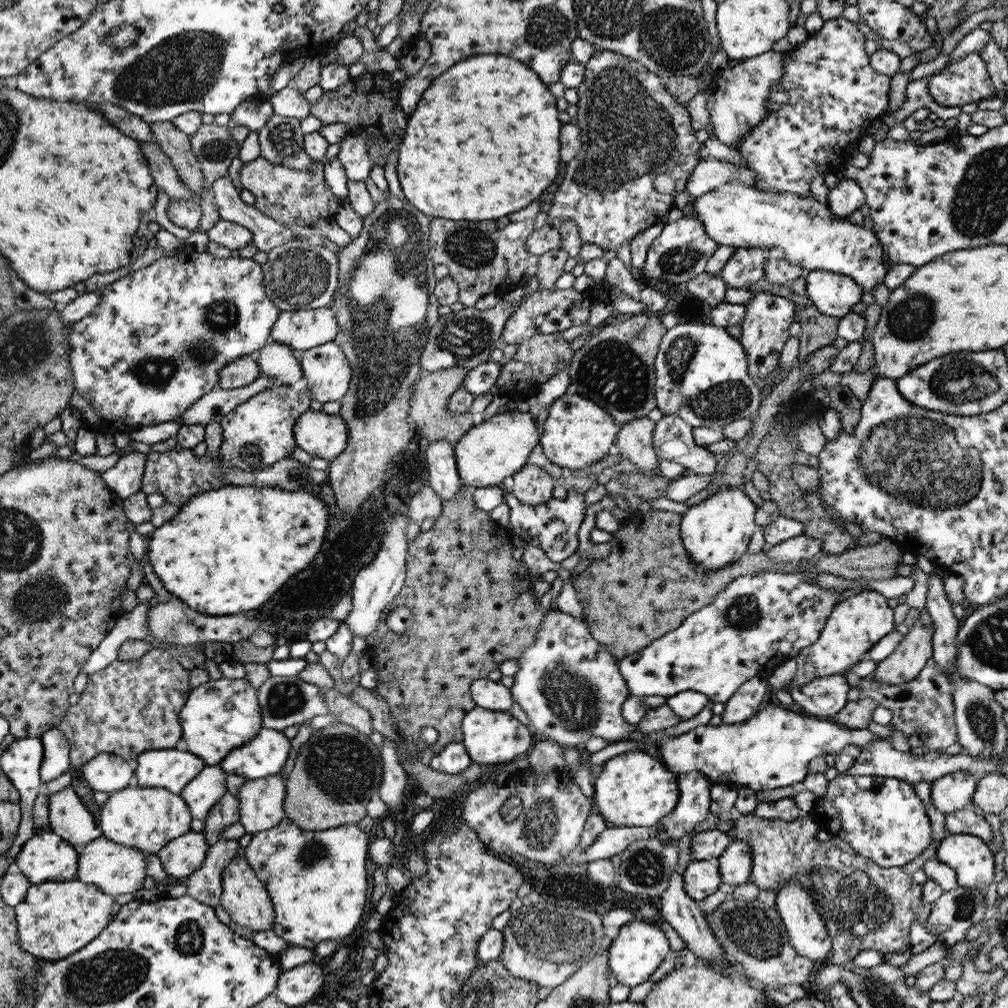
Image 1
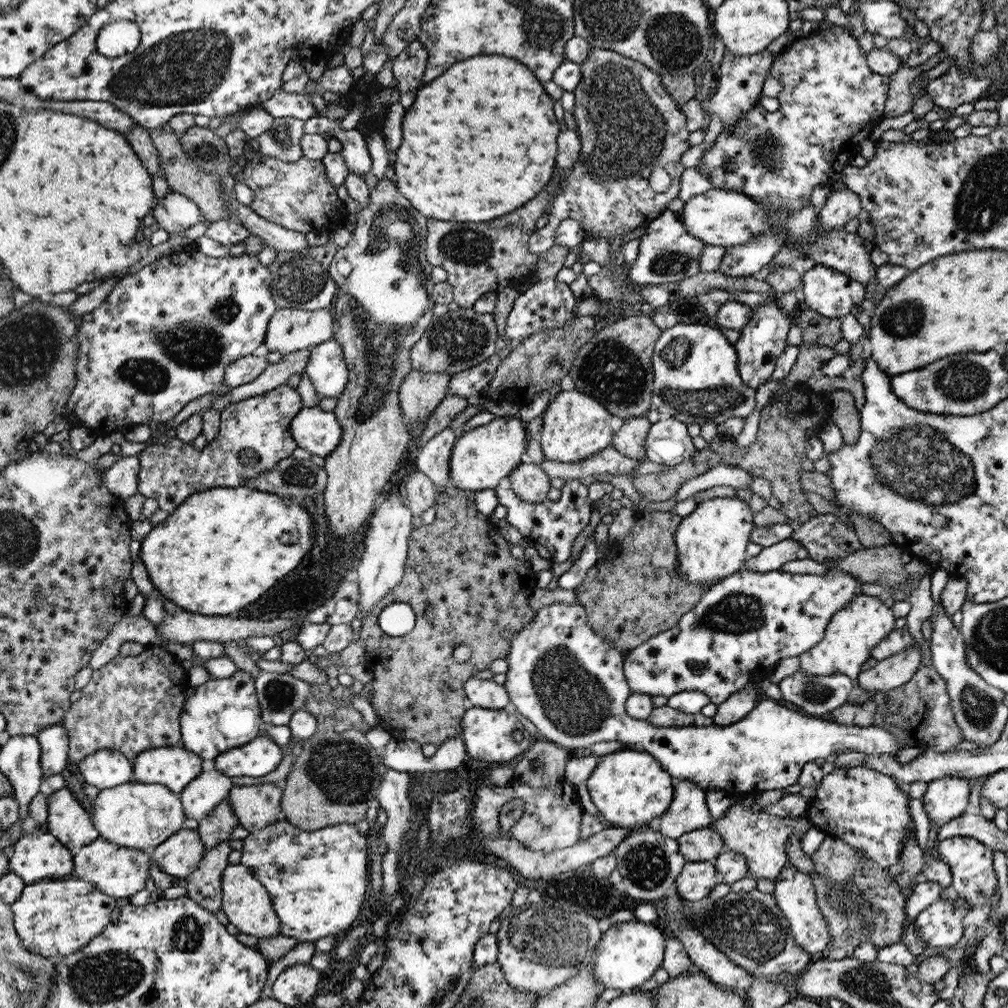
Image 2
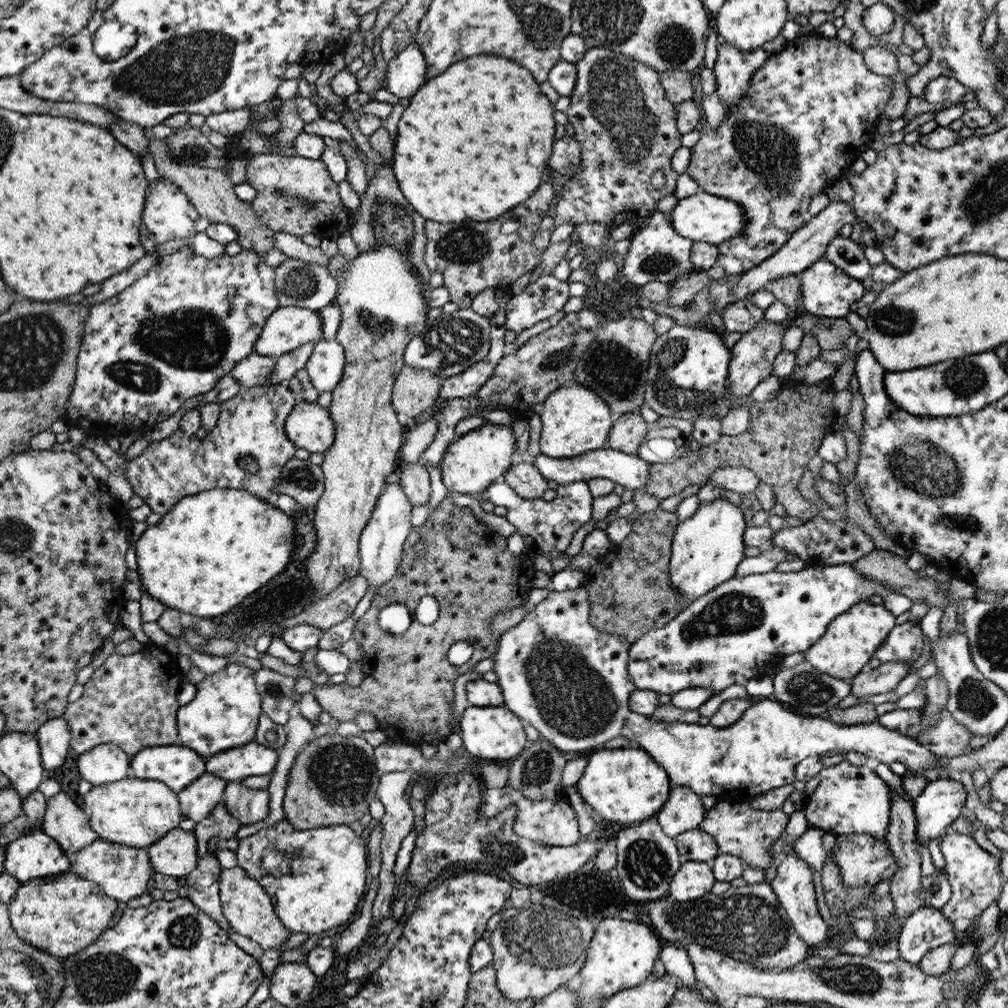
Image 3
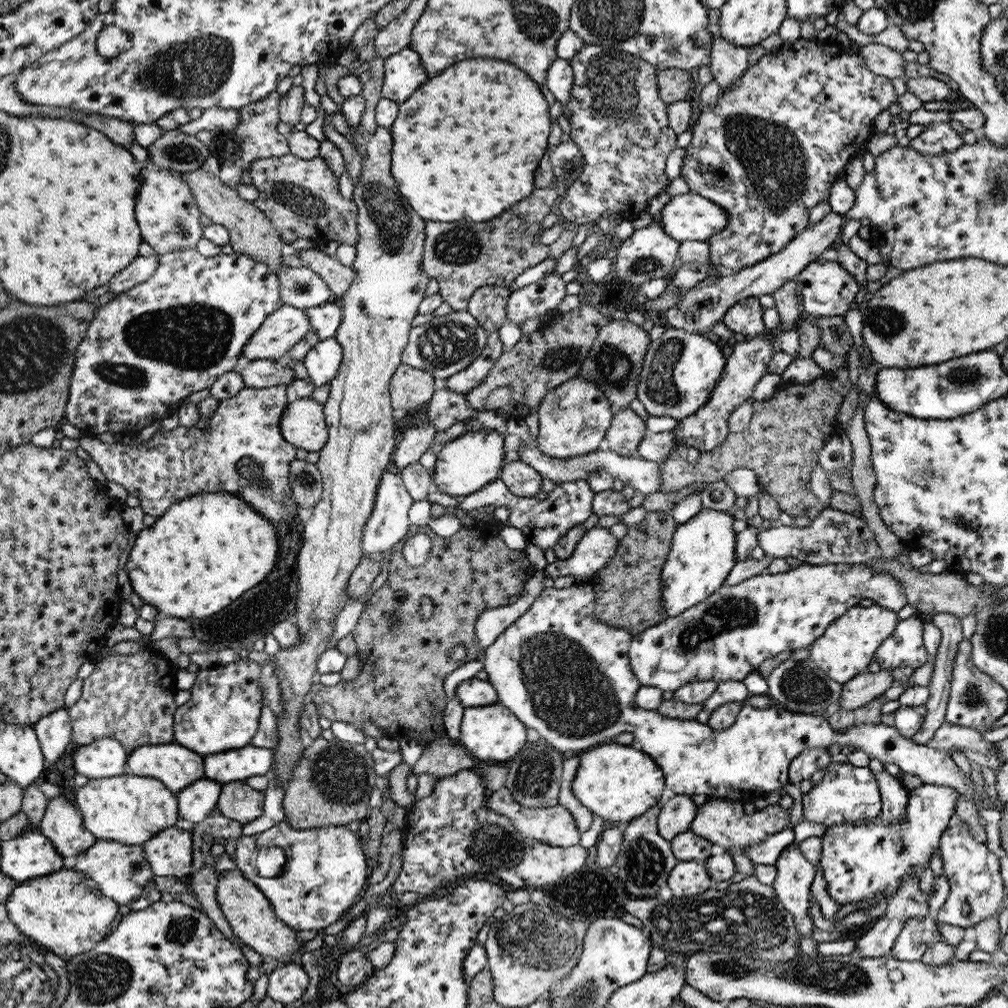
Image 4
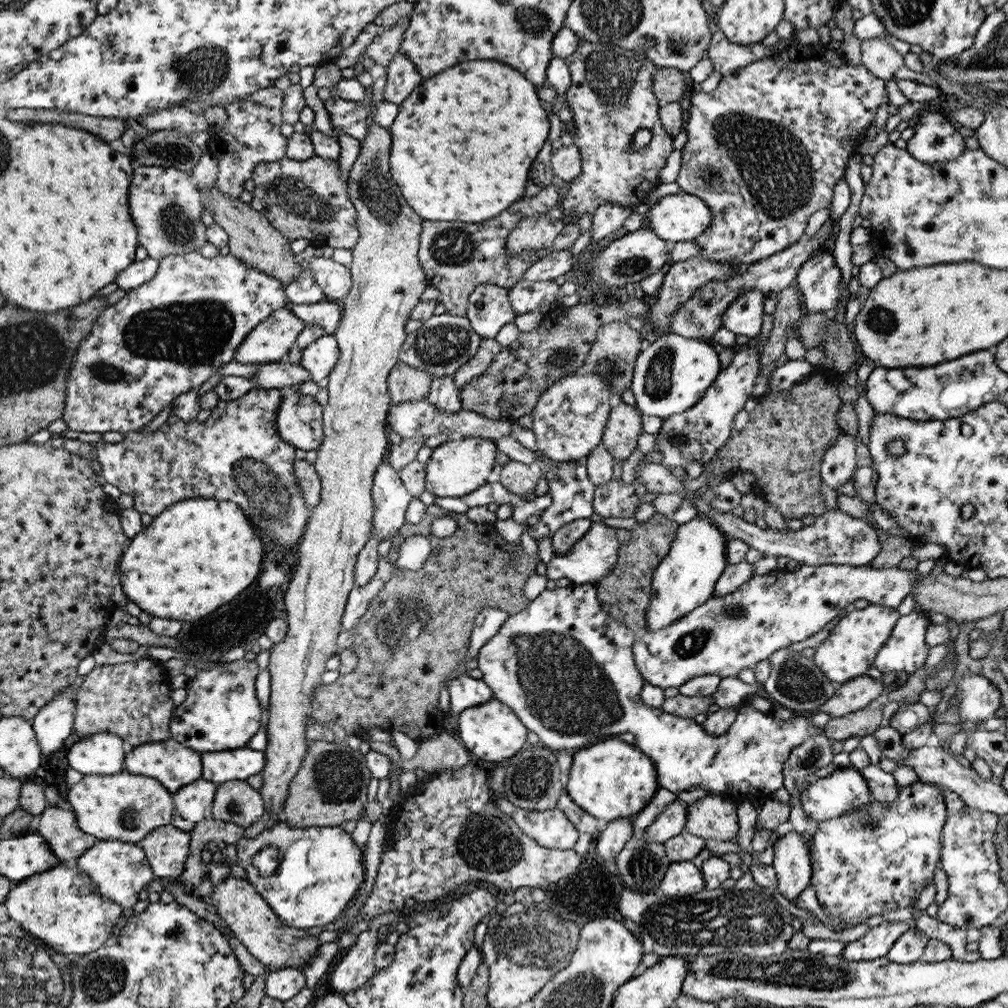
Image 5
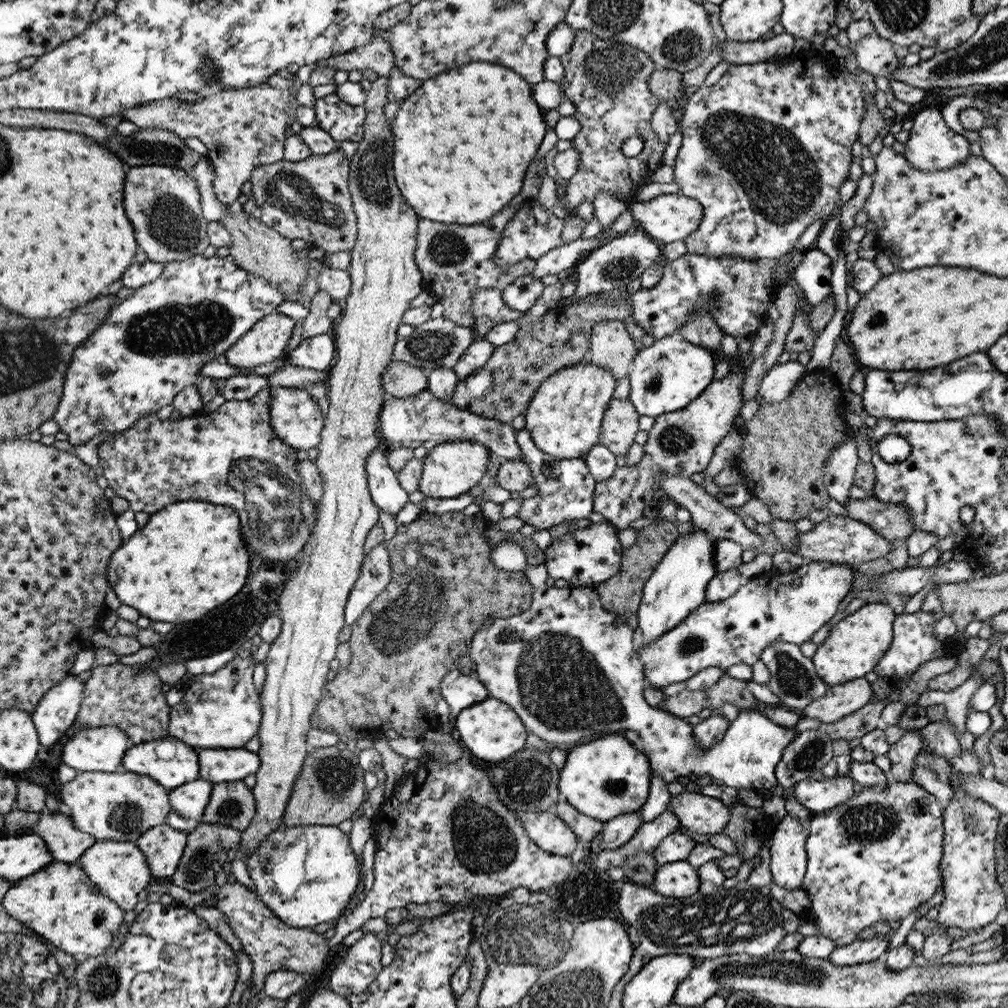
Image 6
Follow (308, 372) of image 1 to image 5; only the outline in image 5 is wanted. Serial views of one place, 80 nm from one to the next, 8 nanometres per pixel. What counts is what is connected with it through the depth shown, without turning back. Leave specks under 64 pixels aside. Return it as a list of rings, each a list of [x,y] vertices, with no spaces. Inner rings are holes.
[[[322,335],[302,349],[301,365],[309,370],[314,382],[324,380],[339,362],[341,349],[334,335]]]

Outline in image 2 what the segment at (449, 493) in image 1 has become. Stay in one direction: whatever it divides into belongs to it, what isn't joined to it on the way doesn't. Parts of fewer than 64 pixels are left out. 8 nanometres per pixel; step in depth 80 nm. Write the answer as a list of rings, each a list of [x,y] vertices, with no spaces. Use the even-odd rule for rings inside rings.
[[[448,426],[428,440],[413,460],[416,470],[429,476],[434,486],[441,486],[443,492],[452,492],[449,482],[449,458],[456,439],[456,432]]]

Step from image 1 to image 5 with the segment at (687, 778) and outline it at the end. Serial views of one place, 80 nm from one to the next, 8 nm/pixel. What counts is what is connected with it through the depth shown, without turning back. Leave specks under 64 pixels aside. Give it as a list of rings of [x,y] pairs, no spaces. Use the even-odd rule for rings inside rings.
[[[684,801],[670,803],[657,817],[649,824],[643,832],[643,837],[649,842],[658,844],[666,842],[669,838],[684,832],[687,821],[687,804]]]

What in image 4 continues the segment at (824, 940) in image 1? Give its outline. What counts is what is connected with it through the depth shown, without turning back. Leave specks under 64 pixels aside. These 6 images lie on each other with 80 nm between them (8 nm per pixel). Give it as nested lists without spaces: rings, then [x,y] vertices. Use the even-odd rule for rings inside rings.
[[[799,843],[786,846],[778,857],[777,875],[772,886],[776,896],[787,912],[793,916],[795,929],[807,938],[812,938],[815,928],[808,916],[812,895],[810,886],[814,880],[814,865],[801,853]]]

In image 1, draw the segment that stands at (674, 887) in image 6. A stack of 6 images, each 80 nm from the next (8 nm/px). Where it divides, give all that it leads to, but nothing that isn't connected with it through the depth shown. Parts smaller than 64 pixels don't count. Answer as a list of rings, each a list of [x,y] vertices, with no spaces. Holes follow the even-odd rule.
[[[692,860],[683,872],[685,893],[696,901],[714,894],[722,881],[719,860]]]

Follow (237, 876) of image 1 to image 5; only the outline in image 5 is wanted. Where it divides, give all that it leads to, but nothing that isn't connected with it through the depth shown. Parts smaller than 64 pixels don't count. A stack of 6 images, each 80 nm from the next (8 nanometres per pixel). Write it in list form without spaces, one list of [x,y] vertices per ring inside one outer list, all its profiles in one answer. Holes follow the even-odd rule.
[[[228,876],[213,886],[210,900],[228,930],[257,958],[269,973],[283,968],[300,968],[318,952],[318,937],[310,936],[306,929],[288,927],[281,917],[268,906],[250,881]]]

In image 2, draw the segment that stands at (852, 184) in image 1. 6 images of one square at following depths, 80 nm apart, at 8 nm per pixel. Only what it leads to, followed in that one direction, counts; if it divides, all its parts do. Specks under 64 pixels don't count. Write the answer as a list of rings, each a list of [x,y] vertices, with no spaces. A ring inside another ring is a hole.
[[[840,188],[840,191],[832,191],[826,200],[826,204],[819,212],[817,222],[819,222],[822,231],[840,229],[850,220],[863,217],[860,197],[850,191],[850,188]]]

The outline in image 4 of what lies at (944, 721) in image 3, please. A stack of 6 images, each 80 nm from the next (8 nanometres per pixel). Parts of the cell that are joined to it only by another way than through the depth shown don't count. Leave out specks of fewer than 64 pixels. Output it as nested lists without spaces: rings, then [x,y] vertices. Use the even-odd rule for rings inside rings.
[[[944,722],[929,741],[932,748],[951,754],[952,748],[960,750],[969,761],[988,767],[997,773],[1003,760],[997,753],[995,742],[984,740],[983,734],[969,727]]]

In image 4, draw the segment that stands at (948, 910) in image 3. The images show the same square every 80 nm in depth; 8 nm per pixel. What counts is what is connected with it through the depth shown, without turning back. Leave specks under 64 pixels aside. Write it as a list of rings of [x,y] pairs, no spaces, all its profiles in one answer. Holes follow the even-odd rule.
[[[966,821],[948,827],[939,840],[938,853],[942,858],[942,870],[949,880],[950,890],[946,902],[934,914],[941,925],[958,926],[962,929],[975,927],[1002,910],[1005,900],[1005,884],[1001,877],[1001,864],[997,854],[978,842]]]

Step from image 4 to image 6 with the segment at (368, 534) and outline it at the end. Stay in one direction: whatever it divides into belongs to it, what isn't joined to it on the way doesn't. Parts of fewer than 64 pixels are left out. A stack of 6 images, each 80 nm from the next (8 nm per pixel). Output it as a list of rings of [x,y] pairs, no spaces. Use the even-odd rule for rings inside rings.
[[[386,451],[372,452],[367,458],[367,480],[370,493],[379,507],[396,518],[397,512],[408,502],[408,494],[399,483],[397,473],[387,461]]]

